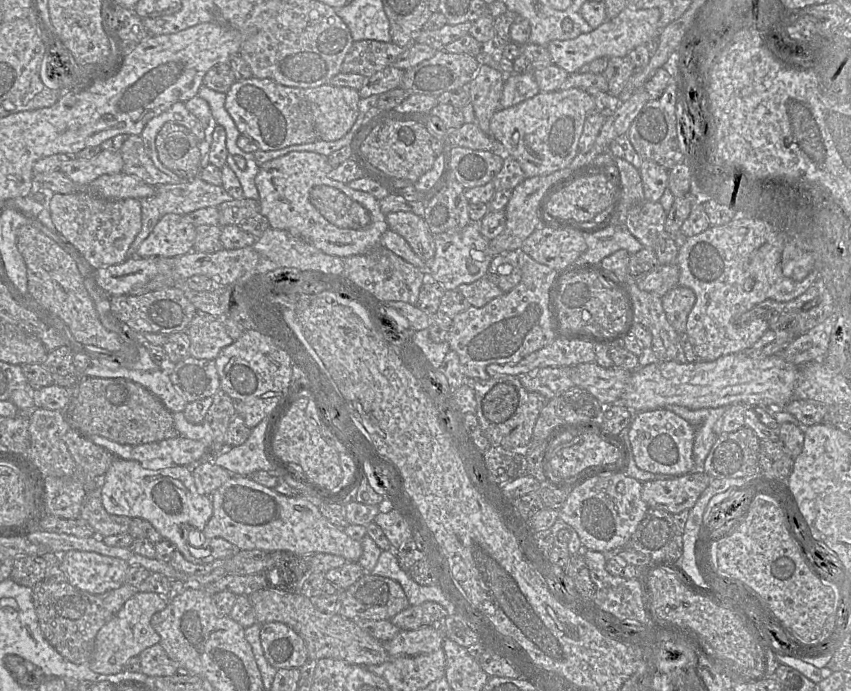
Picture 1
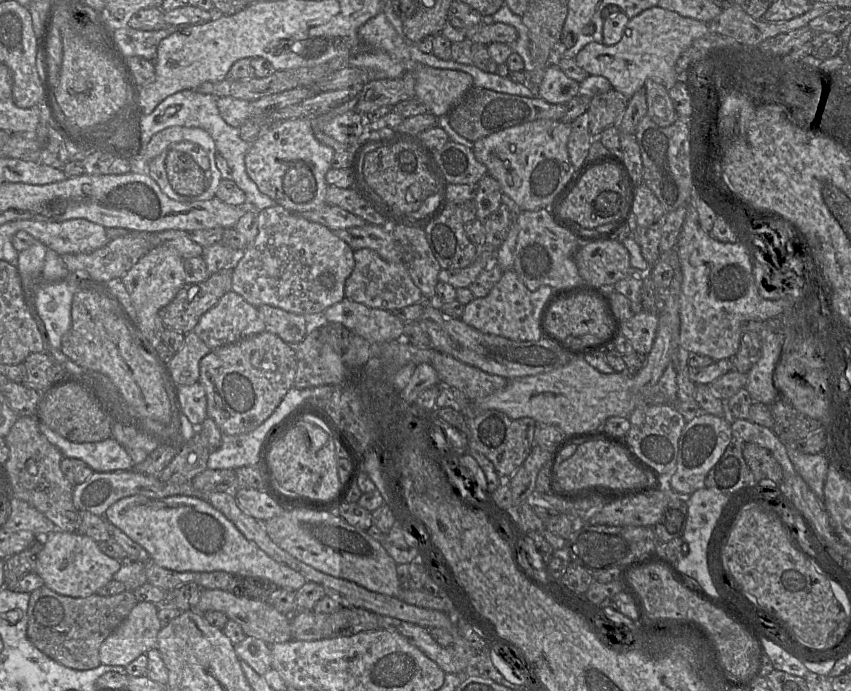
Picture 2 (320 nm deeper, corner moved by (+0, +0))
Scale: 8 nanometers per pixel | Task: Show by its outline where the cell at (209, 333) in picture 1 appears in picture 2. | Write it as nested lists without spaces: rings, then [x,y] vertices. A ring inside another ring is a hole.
[[[190,331],[185,334],[183,346],[174,353],[167,363],[170,375],[177,385],[193,385],[199,381],[200,360],[209,353],[210,348],[195,334]]]

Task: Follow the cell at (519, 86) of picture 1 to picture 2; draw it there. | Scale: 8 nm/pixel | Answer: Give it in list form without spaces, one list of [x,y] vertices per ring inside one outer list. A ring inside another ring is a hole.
[[[548,65],[538,86],[538,96],[552,104],[567,104],[579,94],[580,83],[565,75],[556,65]]]

